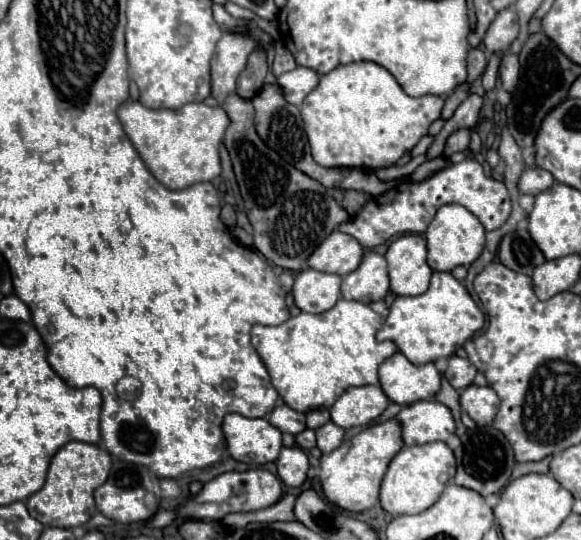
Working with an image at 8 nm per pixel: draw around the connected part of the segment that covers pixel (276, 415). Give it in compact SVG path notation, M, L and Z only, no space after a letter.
M279 405L271 411L269 423L273 427L279 427L279 431L283 431L283 433L297 435L305 429L305 415L291 409L291 407L287 407L287 405Z

